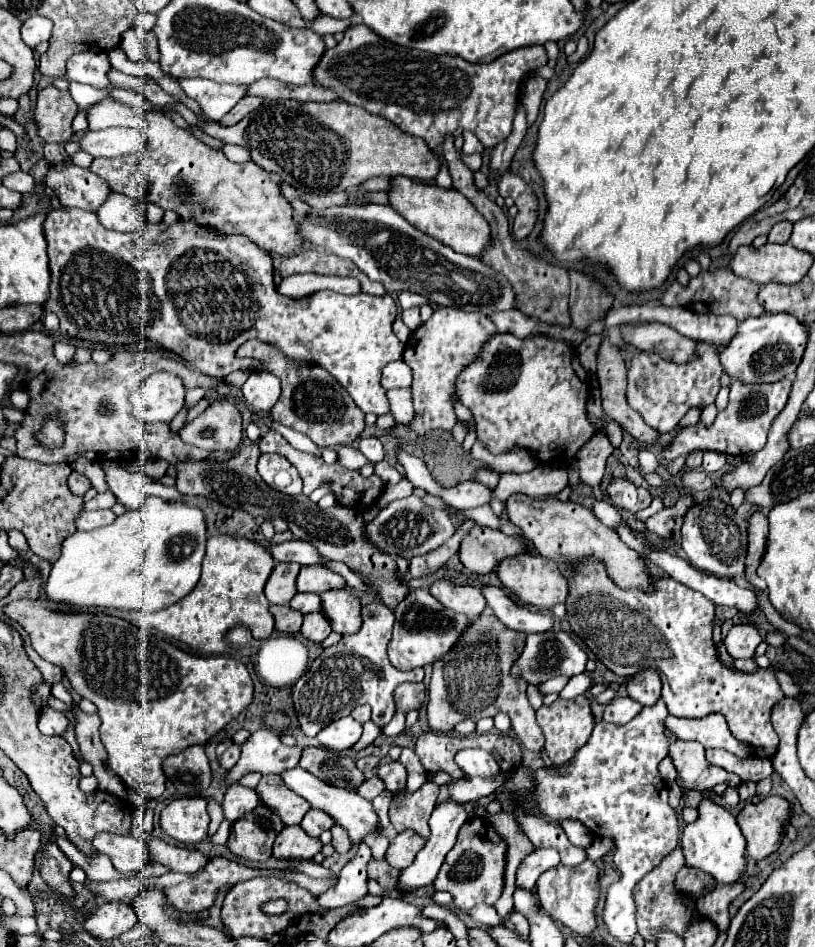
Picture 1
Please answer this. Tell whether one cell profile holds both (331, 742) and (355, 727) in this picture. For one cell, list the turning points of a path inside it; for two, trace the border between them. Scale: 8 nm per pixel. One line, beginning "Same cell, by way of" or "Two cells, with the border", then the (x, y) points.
Same cell, by way of (343, 731)

